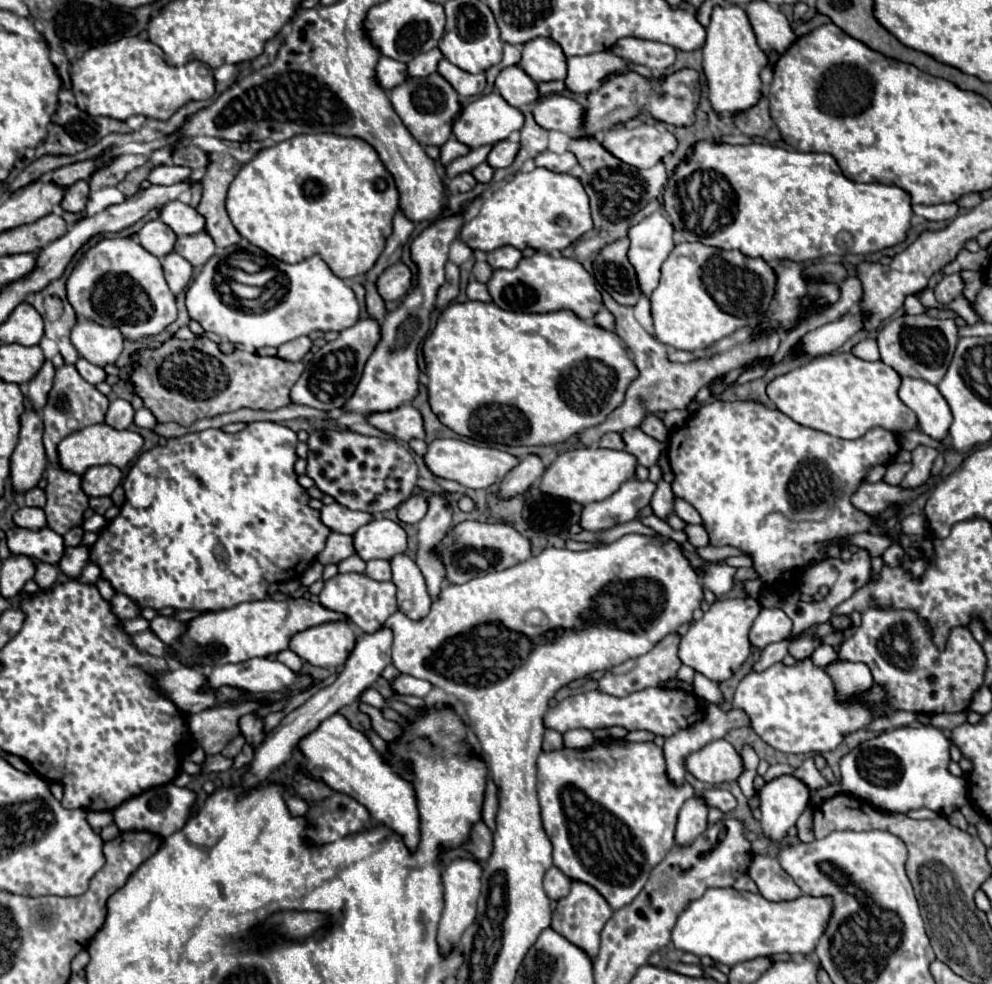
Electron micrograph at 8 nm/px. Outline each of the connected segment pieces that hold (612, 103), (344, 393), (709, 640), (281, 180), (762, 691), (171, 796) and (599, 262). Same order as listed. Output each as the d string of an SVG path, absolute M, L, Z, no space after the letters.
M679 70L667 80L649 82L643 76L637 76L635 72L629 72L625 76L613 76L613 80L607 80L599 90L591 92L587 98L587 114L585 114L585 130L587 134L595 136L599 132L609 130L617 122L627 122L629 118L649 112L657 120L663 120L667 124L675 126L689 126L693 124L693 110L699 98L699 74L695 70Z
M373 318L359 320L353 328L339 332L339 336L333 342L327 342L323 348L319 348L313 354L313 360L305 366L305 372L291 388L291 394L289 394L291 402L305 404L317 410L341 408L341 404L345 404L345 400L349 400L349 396L353 394L353 388L361 378L363 366L371 356L371 352L375 350L379 338L381 338L381 328L379 328L379 322Z
M725 598L725 600L717 600L705 614L701 620L697 620L687 634L681 638L679 642L679 658L683 664L691 666L693 670L701 672L703 676L707 676L713 682L723 682L729 680L739 668L741 664L747 660L747 656L751 654L751 644L747 644L749 640L749 630L753 620L759 616L761 612L761 604L755 598Z
M299 134L299 136L293 136L289 140L279 142L275 146L263 148L253 160L243 164L243 168L239 170L239 174L235 176L235 180L233 180L233 184L229 186L229 192L227 192L229 218L231 218L233 226L237 228L237 232L243 238L247 238L251 244L259 246L267 254L275 256L277 260L283 260L283 262L289 262L289 264L295 264L295 262L301 262L301 260L305 260L309 256L321 254L323 260L333 270L333 274L343 278L343 280L361 276L361 274L365 274L365 272L369 272L373 268L373 264L377 262L379 254L385 248L385 238L393 232L393 216L395 216L397 208L399 208L399 202L397 202L395 180L387 172L387 168L383 166L383 162L381 162L379 154L375 152L375 148L371 144L367 144L365 140L361 140L361 138L347 138L347 136L337 136L337 134Z
M811 658L793 666L777 662L761 674L749 672L739 682L731 706L749 716L753 732L757 732L769 746L793 754L835 750L845 734L869 726L873 720L873 716L869 716L869 704L853 704L853 708L837 704L825 668L813 666Z
M173 782L171 784L163 784L157 788L151 788L149 792L143 792L141 796L135 796L131 800L127 800L125 804L115 808L115 824L121 832L129 832L129 830L147 830L153 834L159 834L163 838L171 836L173 832L181 830L187 822L189 810L195 804L195 792L189 788L179 788Z
M629 238L615 240L613 244L607 244L599 252L593 264L595 280L601 284L603 290L607 290L623 306L635 306L639 298L643 296L637 282L635 268L631 266L627 258L629 246Z

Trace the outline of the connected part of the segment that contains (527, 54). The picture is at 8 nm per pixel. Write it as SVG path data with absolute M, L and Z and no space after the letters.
M535 38L523 44L523 58L519 66L535 82L551 82L567 78L567 56L551 38Z

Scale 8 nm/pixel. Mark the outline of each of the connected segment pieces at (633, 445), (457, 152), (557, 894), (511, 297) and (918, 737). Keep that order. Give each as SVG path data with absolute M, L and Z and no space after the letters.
M633 428L629 432L623 432L623 440L627 444L627 452L631 452L641 466L651 468L653 464L657 464L659 454L667 448L665 442L659 442L651 436L647 436L641 428Z
M451 136L451 138L441 146L441 162L447 166L447 164L451 164L455 158L465 156L469 150L471 150L469 146L465 146L465 144L459 142L455 136Z
M555 866L547 870L543 886L545 886L545 892L551 900L559 900L569 894L569 878Z
M549 254L523 258L513 270L493 270L491 280L487 282L487 290L499 308L513 312L573 310L579 318L591 322L603 306L603 298L593 282L593 276L577 260L563 256L553 258Z
M903 726L871 738L841 758L841 788L885 812L929 808L949 816L969 802L965 778L949 774L949 738L933 726Z

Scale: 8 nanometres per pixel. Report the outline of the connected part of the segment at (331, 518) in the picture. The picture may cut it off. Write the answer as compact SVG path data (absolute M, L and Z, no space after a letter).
M337 502L323 506L323 510L321 510L321 520L333 532L341 532L341 534L355 534L361 526L369 524L373 518L375 516L369 512L355 512L355 510L349 510Z

